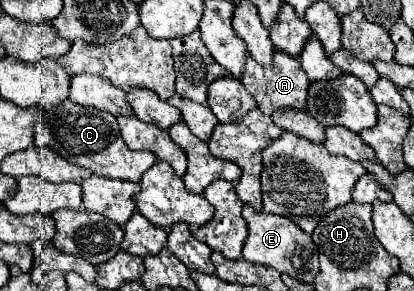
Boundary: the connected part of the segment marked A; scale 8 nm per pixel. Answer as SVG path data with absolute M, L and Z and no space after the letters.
M274 52L274 66L260 66L250 54L244 66L244 74L242 74L242 84L246 86L246 90L256 98L258 108L270 116L272 112L278 112L280 108L296 108L306 112L306 98L308 98L308 86L310 80L304 74L302 66L298 60L294 60L292 56L284 54L284 52Z

